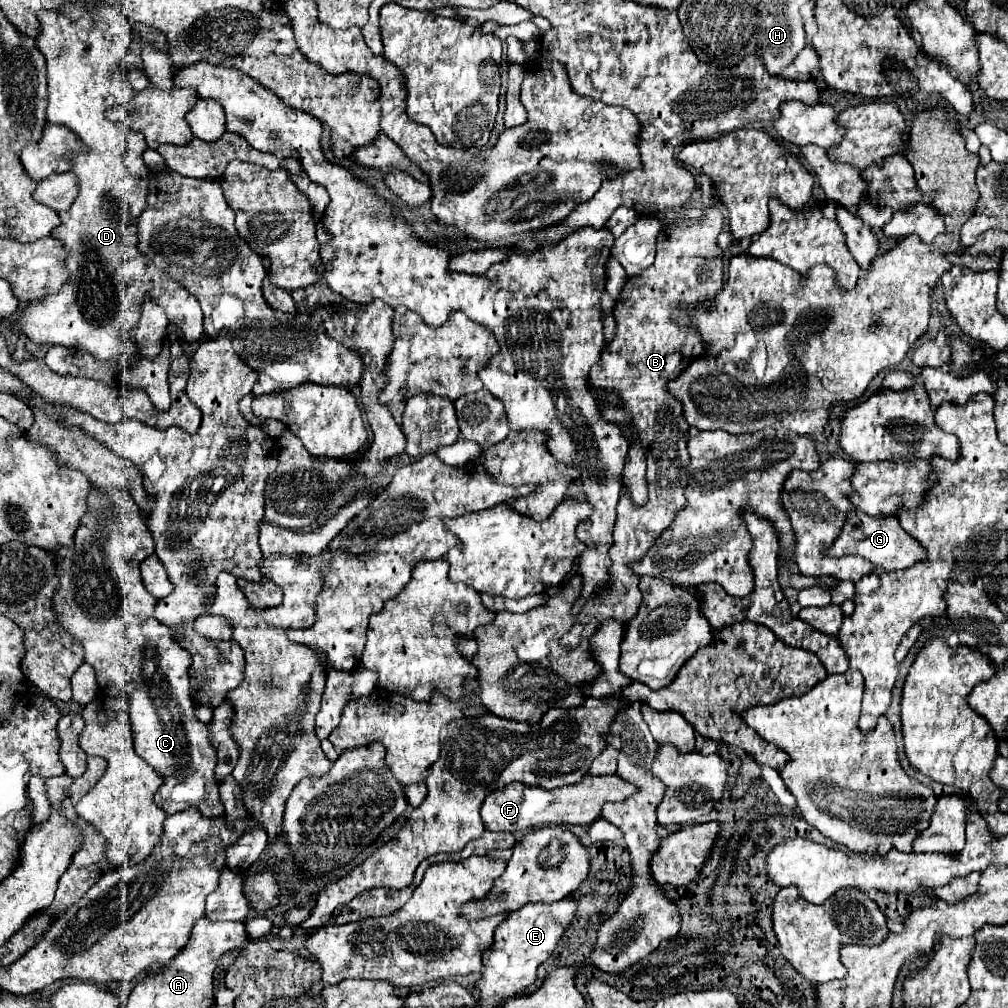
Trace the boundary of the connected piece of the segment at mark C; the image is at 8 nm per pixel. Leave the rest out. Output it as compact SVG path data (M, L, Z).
M93 487L87 503L89 511L75 533L73 549L61 549L57 555L59 589L53 595L53 607L59 615L59 623L81 641L85 649L85 661L95 669L97 683L104 695L128 697L135 751L163 775L163 785L155 793L155 805L167 815L197 807L207 819L223 819L223 803L219 799L219 787L213 775L217 757L207 739L205 723L193 717L193 701L189 695L191 655L173 641L173 631L153 617L157 599L145 589L139 573L139 559L151 555L155 549L153 537L145 527L139 507L129 491L105 493Z

